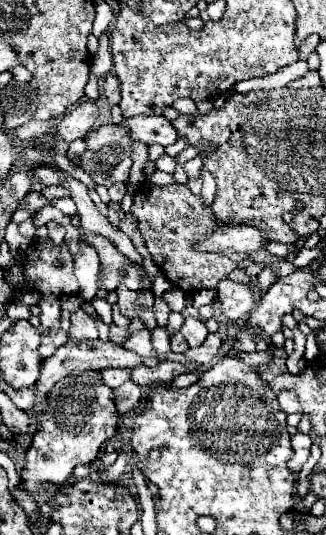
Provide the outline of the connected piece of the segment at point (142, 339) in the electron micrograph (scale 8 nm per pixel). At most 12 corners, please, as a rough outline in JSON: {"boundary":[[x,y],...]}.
{"boundary":[[148,330],[132,332],[122,346],[156,356]]}

